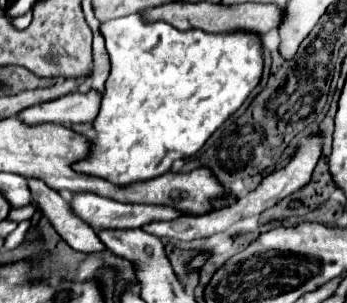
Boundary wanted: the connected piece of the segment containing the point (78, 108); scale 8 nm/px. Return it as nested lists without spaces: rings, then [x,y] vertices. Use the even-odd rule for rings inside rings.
[[[93,88],[87,94],[69,92],[57,100],[41,102],[37,106],[29,106],[21,110],[19,118],[29,126],[47,124],[47,122],[63,124],[63,126],[71,126],[79,122],[93,122],[99,110],[99,102],[101,102],[101,94],[95,92]]]

